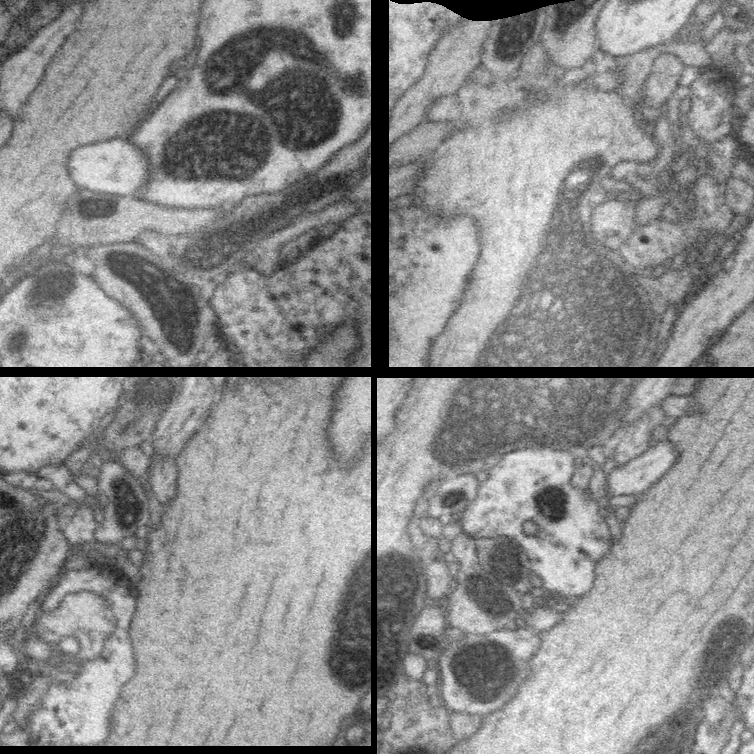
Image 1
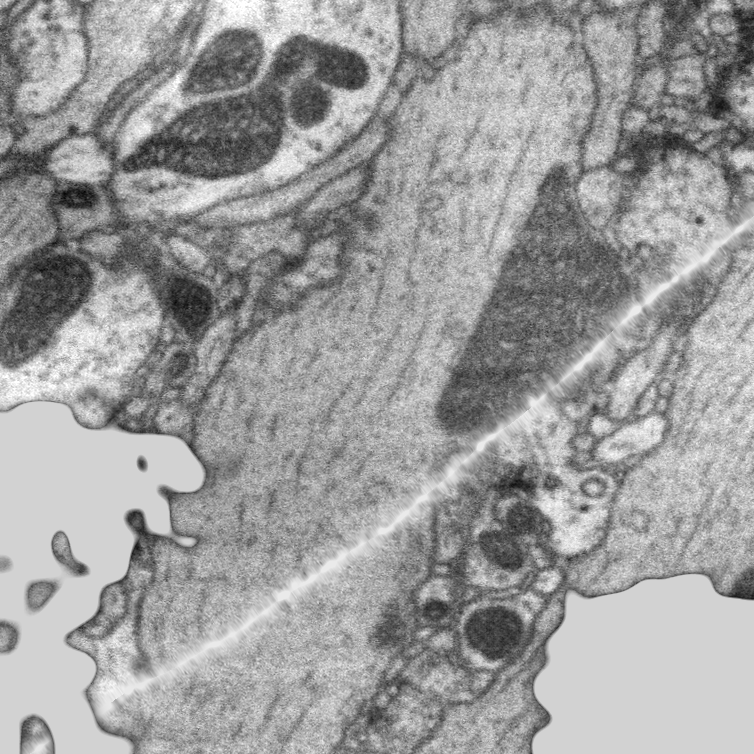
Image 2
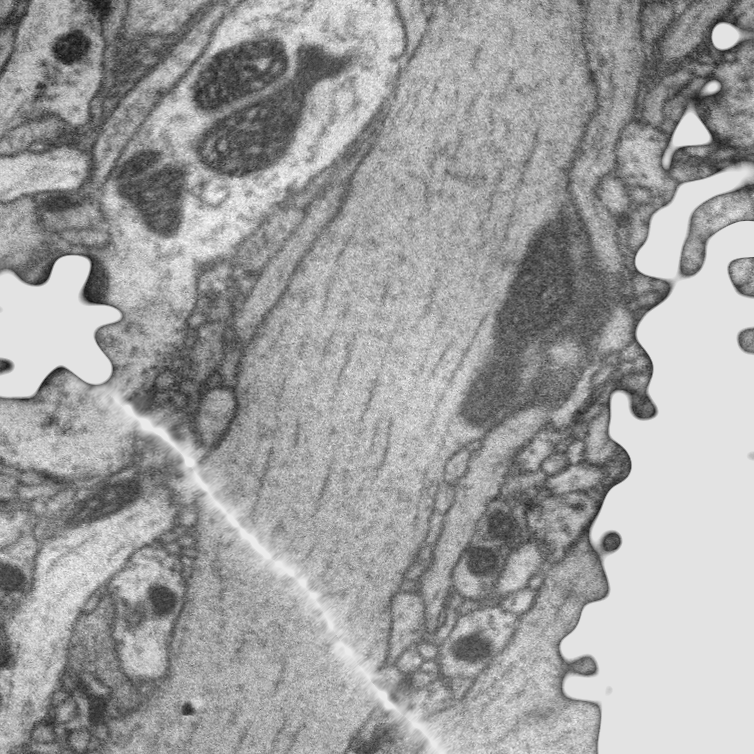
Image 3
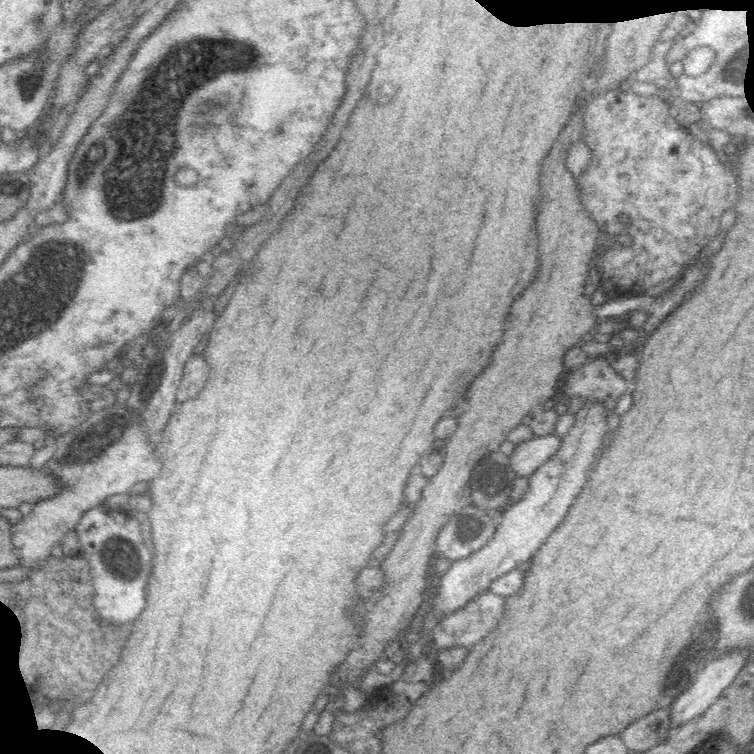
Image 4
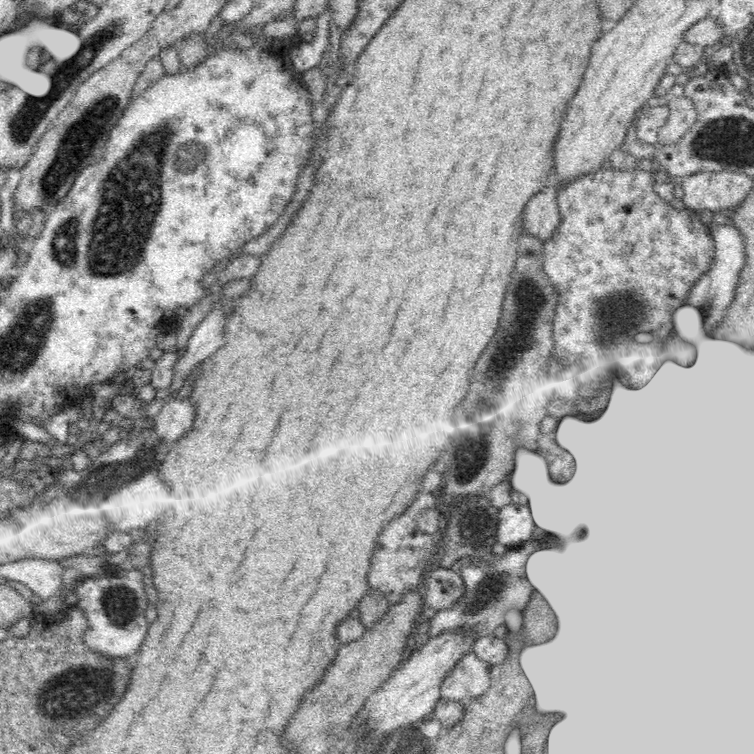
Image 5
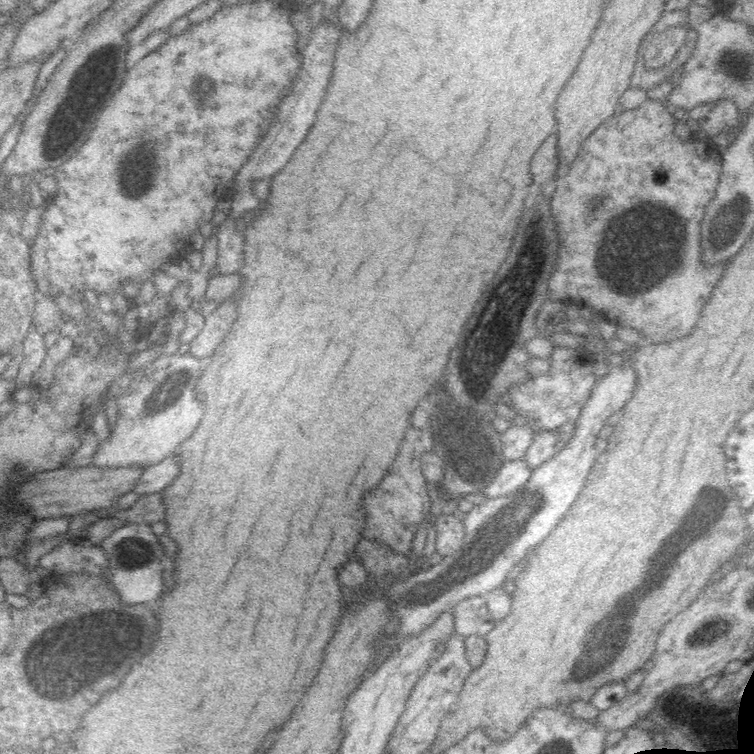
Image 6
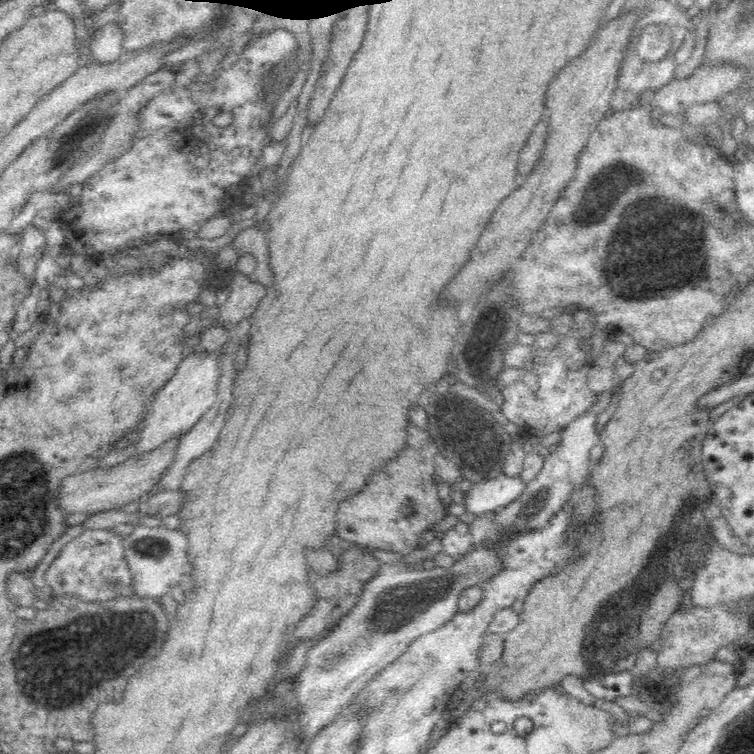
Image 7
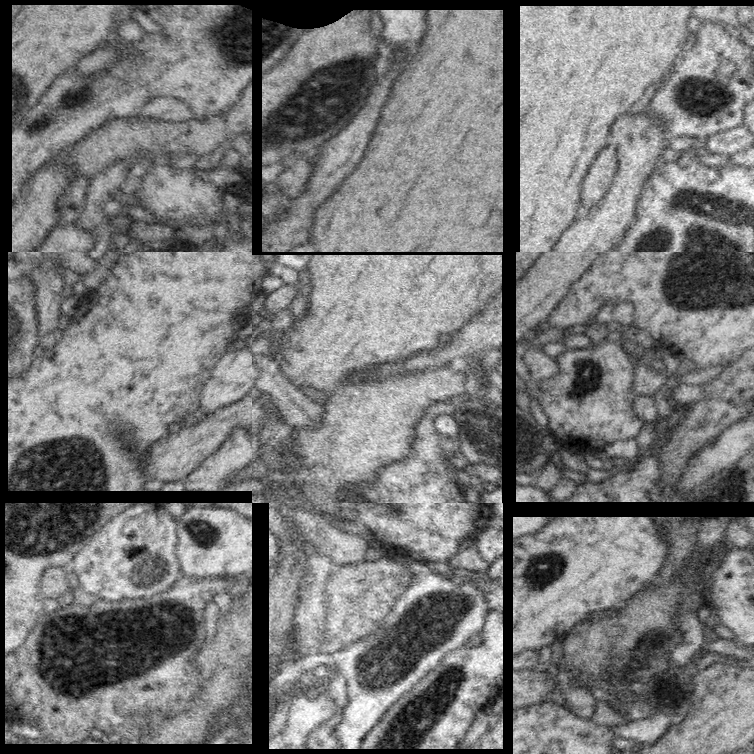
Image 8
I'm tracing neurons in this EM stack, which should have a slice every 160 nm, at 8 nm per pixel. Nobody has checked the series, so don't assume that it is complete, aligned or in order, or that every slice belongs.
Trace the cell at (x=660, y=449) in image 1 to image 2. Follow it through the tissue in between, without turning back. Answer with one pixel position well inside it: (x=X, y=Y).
(x=641, y=435)

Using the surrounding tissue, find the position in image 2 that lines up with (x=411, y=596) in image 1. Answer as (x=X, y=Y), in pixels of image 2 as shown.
(x=430, y=558)

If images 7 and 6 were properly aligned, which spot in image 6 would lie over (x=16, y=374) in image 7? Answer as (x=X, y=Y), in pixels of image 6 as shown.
(x=23, y=367)

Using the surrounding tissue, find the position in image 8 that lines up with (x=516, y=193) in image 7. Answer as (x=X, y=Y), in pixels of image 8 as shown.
(x=581, y=216)

